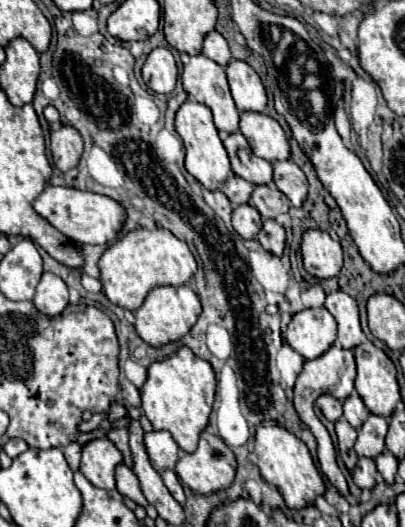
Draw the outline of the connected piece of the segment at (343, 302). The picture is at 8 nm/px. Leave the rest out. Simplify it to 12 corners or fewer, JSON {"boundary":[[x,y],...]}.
{"boundary":[[341,290],[327,294],[325,308],[337,320],[337,340],[353,350],[365,342],[359,308]]}

